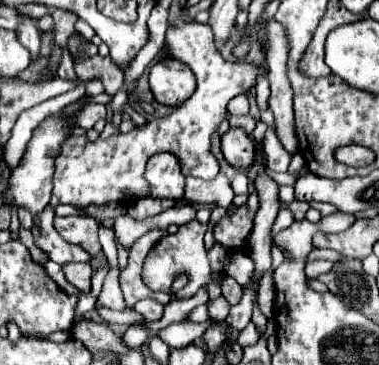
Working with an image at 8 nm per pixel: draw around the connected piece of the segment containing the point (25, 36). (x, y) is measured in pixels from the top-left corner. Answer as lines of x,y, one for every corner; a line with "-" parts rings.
24,18
26,26
22,26
22,30
18,30
18,42
30,52
30,60
38,60
40,58
40,30
36,28
34,20

